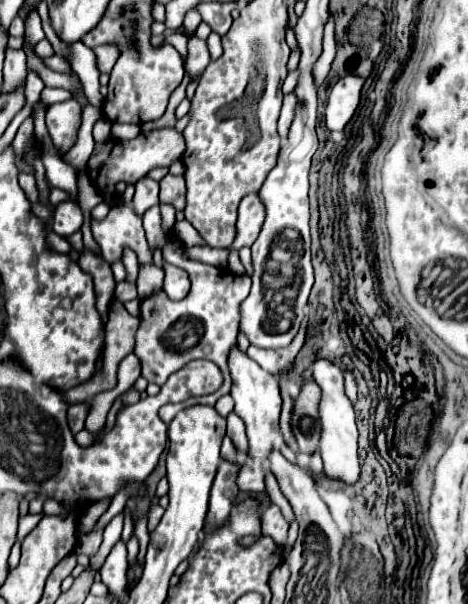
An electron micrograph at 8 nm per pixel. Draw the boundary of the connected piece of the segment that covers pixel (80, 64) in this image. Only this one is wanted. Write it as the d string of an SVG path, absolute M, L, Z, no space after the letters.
M44 20L44 22L42 22L42 28L44 28L46 38L50 40L54 52L56 52L58 56L66 58L66 60L70 62L72 70L78 74L80 84L82 84L82 88L84 88L84 94L86 94L88 102L90 102L92 106L100 108L100 106L102 106L102 94L100 94L100 84L98 84L100 72L98 72L98 68L96 68L94 52L92 52L88 46L84 46L82 42L72 42L72 44L64 42L64 40L54 32L50 20Z

